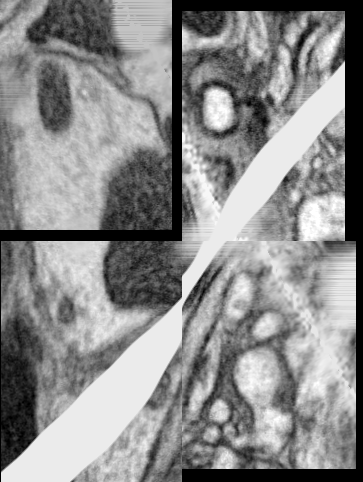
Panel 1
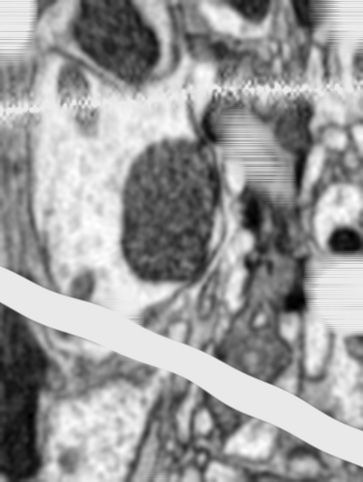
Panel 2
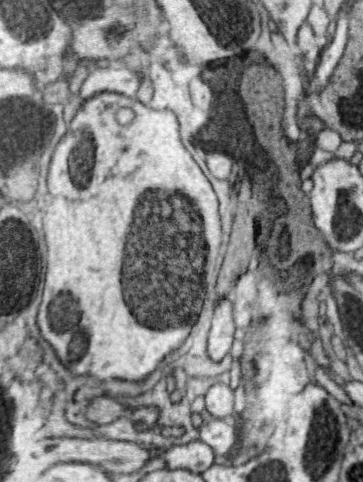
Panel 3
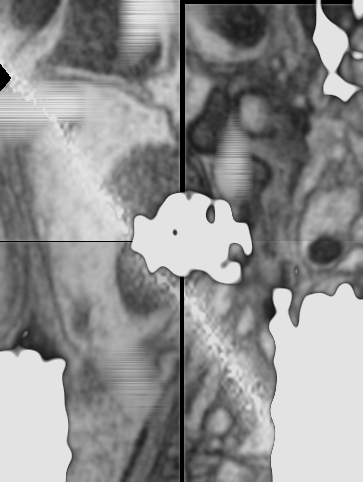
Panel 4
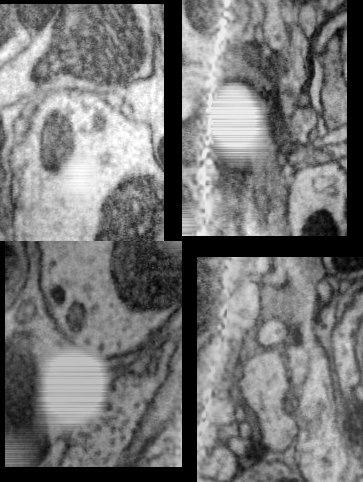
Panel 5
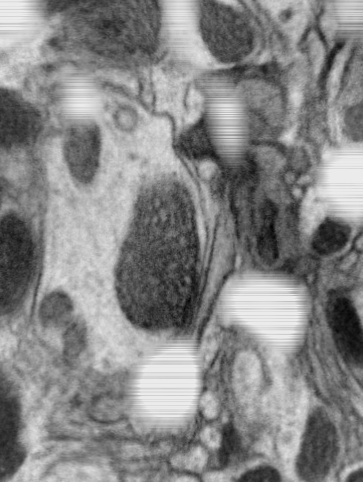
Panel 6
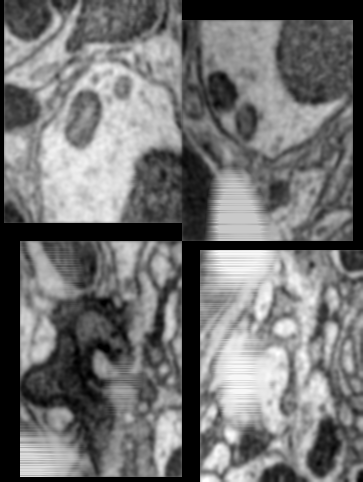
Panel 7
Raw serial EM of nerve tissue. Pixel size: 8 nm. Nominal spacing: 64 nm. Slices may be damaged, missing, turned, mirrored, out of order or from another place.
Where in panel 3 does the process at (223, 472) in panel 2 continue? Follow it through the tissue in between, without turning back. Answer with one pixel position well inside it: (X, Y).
(197, 458)

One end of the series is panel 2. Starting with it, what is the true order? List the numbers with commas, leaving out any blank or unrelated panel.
2, 4, 1, 5, 7, 6, 3

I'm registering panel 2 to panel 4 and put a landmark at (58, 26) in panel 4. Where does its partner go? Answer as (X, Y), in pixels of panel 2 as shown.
(69, 2)

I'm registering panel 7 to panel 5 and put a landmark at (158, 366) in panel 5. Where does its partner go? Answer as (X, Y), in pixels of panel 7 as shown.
(327, 150)

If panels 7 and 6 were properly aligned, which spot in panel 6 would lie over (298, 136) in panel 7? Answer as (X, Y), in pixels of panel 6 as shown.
(132, 356)

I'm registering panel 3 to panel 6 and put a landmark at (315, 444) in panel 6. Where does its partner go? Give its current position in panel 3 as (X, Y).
(318, 434)

